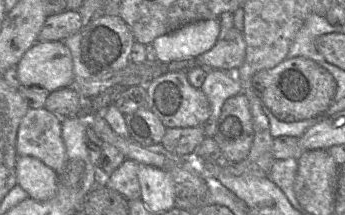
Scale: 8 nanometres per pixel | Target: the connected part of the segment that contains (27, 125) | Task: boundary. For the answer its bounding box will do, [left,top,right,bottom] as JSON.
[16,108,66,176]

